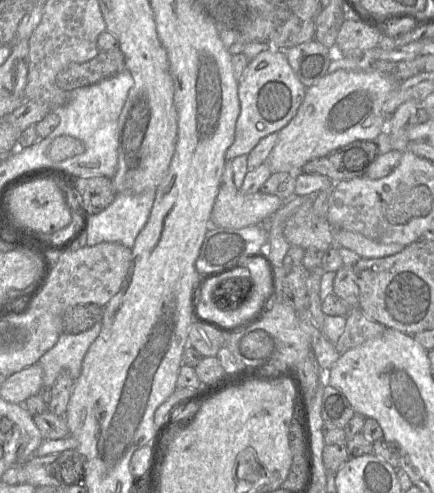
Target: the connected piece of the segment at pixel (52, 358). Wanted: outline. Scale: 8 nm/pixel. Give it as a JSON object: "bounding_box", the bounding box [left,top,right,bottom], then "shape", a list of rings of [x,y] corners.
{"bounding_box":[37,323,102,387],"shape":[[[95,323],[90,329],[78,333],[61,333],[56,344],[44,353],[37,364],[43,369],[43,386],[52,387],[61,371],[67,371],[75,381],[81,373],[84,356],[101,331],[102,323]]]}

